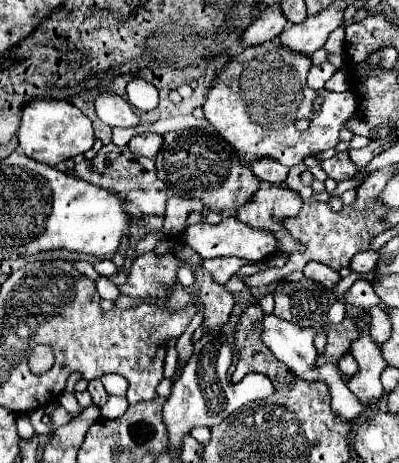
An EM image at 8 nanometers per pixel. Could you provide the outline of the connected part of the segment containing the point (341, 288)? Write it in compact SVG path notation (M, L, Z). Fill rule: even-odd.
M351 271L349 277L343 277L343 279L333 287L335 297L337 297L337 299L339 299L339 297L345 297L345 293L351 289L351 285L353 285L355 281L359 281L359 279L373 281L373 271L369 271L369 273L355 273L355 271Z

